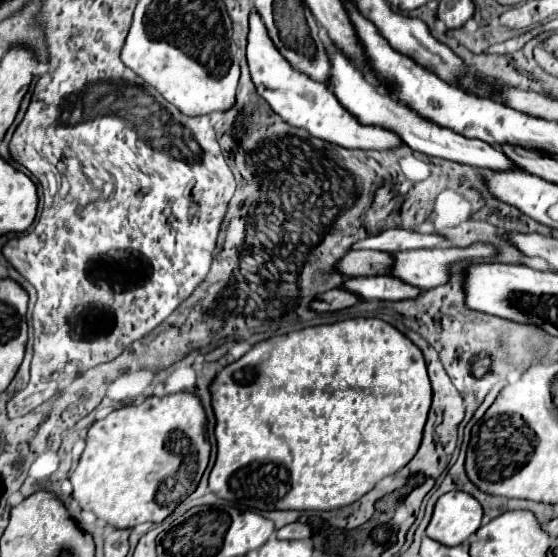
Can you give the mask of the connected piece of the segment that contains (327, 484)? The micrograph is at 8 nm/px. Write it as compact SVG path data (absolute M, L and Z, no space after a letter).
M351 318L335 324L303 328L297 332L273 336L257 342L237 362L227 364L211 382L211 406L215 412L215 438L217 460L209 474L209 490L223 500L233 502L241 510L337 510L367 494L375 482L403 468L417 452L421 444L423 424L431 406L431 384L419 348L401 334L395 326L379 318Z

